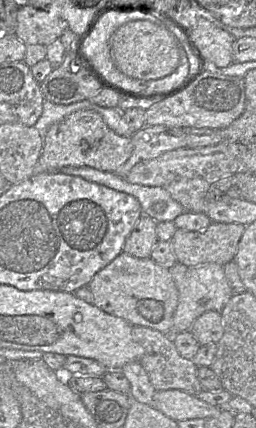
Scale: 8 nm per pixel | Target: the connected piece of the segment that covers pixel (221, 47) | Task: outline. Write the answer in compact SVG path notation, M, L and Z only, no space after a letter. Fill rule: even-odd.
M198 17L191 38L211 67L225 68L233 63L235 38L204 17Z

